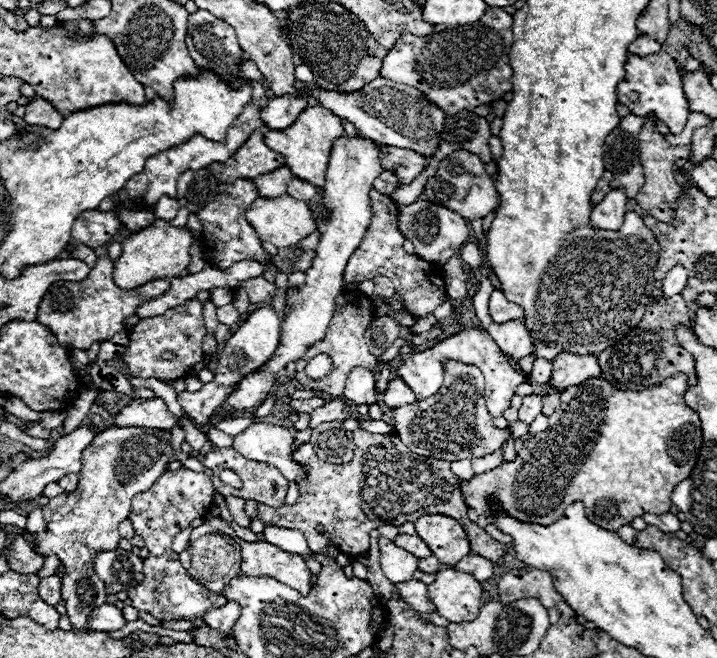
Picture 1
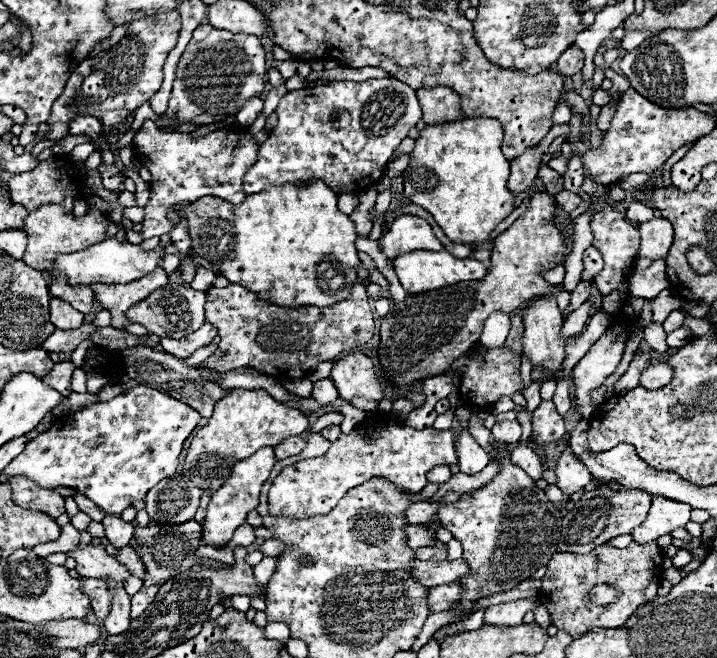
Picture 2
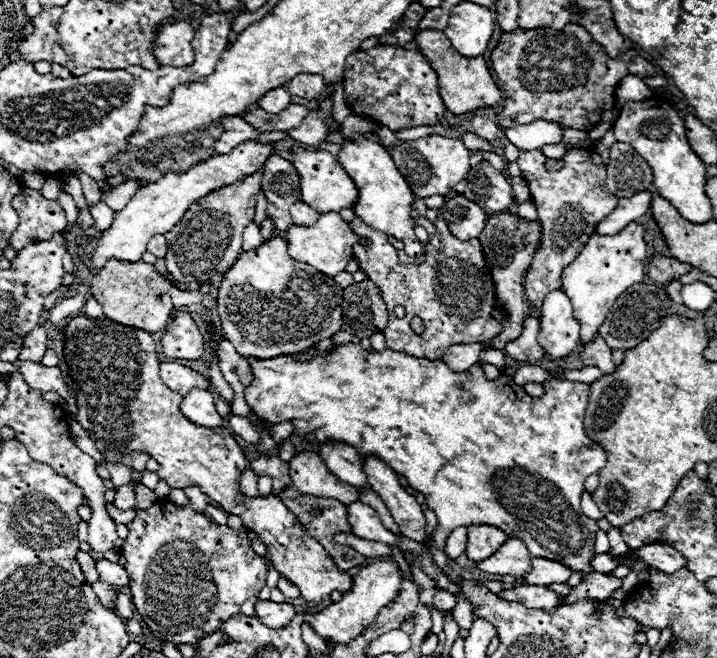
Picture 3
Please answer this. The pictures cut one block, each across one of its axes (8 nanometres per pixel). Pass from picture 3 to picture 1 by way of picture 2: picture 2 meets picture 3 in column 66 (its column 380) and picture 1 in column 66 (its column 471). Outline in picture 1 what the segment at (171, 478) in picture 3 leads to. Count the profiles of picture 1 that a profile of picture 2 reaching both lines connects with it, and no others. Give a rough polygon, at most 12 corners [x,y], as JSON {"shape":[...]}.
{"shape":[[98,258],[82,282],[54,282],[38,322],[58,344],[88,352],[128,332],[126,318],[170,290],[122,290]]}

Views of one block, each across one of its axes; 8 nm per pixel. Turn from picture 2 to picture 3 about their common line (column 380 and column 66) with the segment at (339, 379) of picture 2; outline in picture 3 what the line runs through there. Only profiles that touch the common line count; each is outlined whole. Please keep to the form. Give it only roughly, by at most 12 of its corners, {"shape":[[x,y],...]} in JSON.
{"shape":[[24,360],[18,372],[30,388],[70,398],[62,370]]}

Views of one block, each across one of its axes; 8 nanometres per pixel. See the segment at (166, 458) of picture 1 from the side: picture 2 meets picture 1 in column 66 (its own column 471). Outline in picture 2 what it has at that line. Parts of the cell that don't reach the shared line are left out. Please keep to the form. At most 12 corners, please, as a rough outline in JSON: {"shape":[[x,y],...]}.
{"shape":[[508,450],[442,528],[470,574],[452,610],[528,580],[556,552],[562,514]]}

